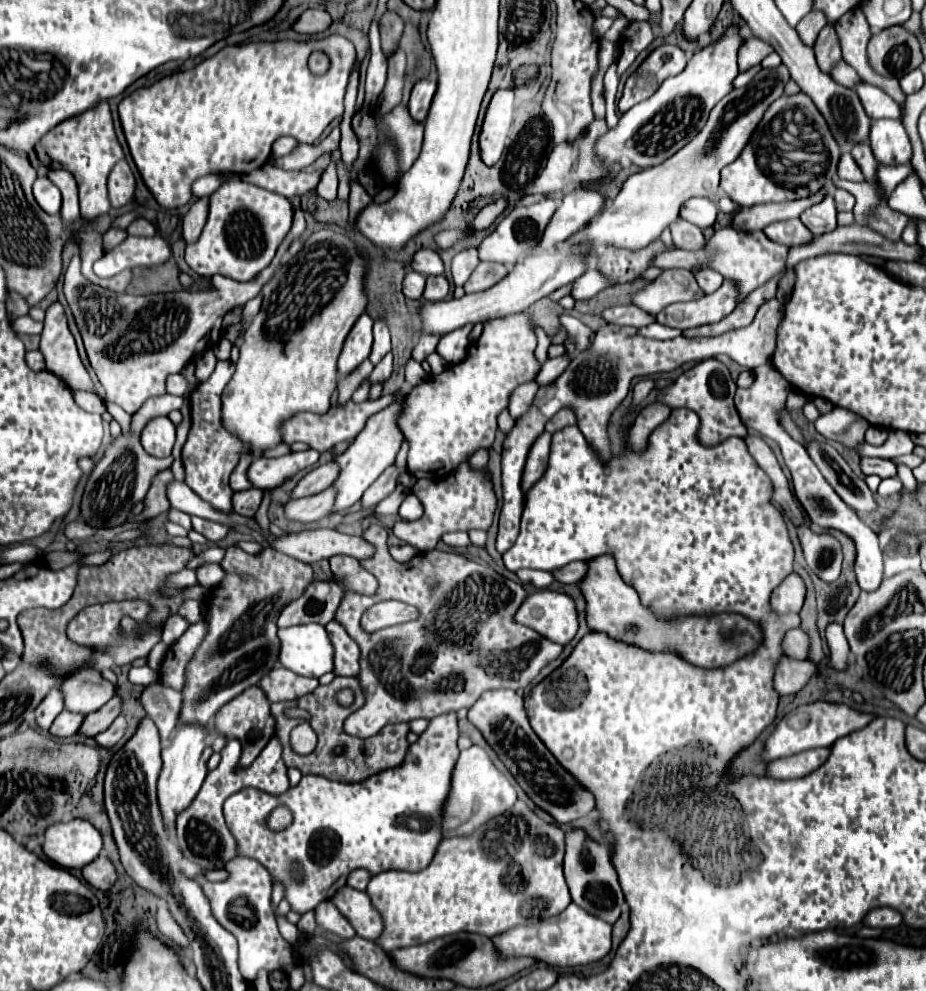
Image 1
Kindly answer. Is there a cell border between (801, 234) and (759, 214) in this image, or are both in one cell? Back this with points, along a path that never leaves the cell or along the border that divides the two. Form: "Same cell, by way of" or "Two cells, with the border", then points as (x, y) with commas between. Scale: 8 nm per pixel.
Two cells, with the border (764, 230), (768, 225), (771, 225), (775, 222), (783, 222), (783, 220), (800, 218)

